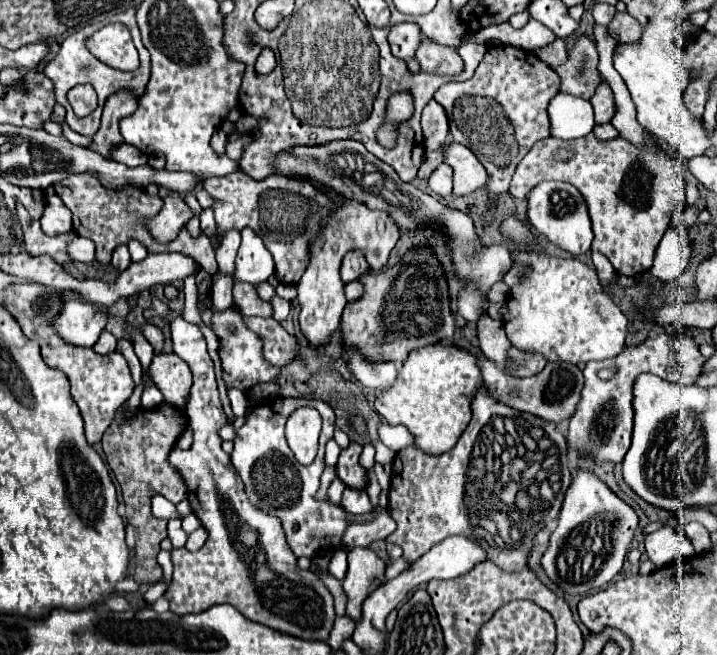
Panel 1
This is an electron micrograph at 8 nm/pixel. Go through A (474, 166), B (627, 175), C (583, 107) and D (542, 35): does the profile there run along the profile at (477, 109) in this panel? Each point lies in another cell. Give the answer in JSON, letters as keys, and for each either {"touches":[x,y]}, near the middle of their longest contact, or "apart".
{"A":{"touches":[475,157]},"B":{"touches":[523,157]},"C":{"touches":[548,113]},"D":{"touches":[517,47]}}

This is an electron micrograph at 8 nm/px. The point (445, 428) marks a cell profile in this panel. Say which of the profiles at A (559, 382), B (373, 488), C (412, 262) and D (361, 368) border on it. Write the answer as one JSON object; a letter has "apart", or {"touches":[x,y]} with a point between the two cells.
{"A":{"touches":[475,355]},"B":"apart","C":{"touches":[424,346]},"D":{"touches":[391,384]}}

